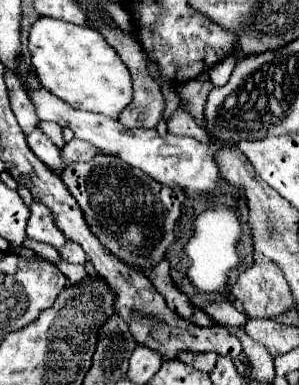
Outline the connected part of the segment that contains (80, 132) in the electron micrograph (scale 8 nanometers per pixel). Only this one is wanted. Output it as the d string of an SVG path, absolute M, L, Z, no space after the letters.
M44 87L30 93L30 99L36 105L38 119L54 121L60 127L70 127L78 139L92 143L96 149L104 153L112 153L124 159L132 167L140 167L144 173L148 173L148 177L152 177L160 185L180 189L184 195L194 195L194 191L218 191L220 167L214 161L218 153L216 143L200 143L194 137L180 137L172 133L160 137L156 129L126 129L120 121L112 117L72 109L68 103L48 93Z

